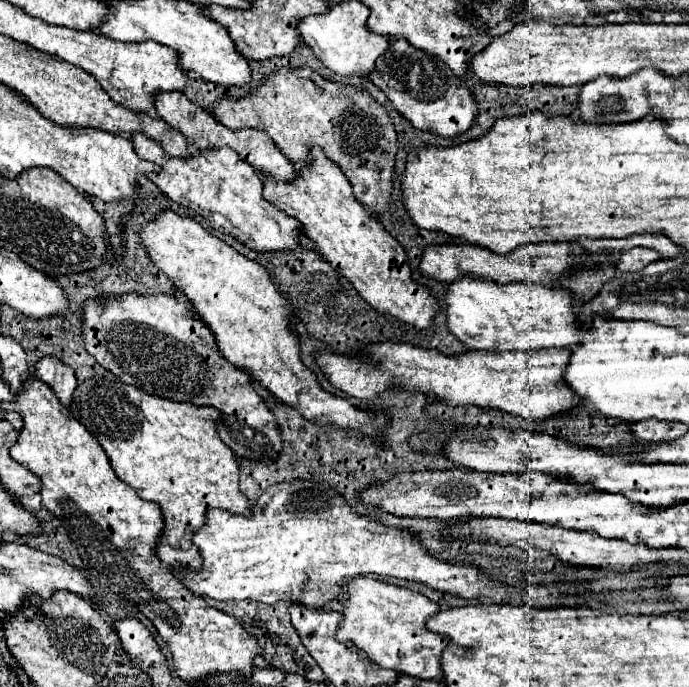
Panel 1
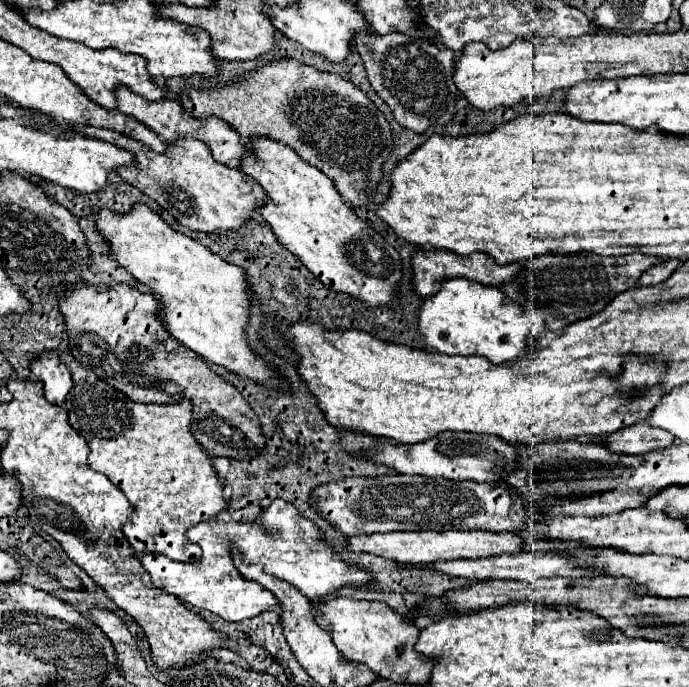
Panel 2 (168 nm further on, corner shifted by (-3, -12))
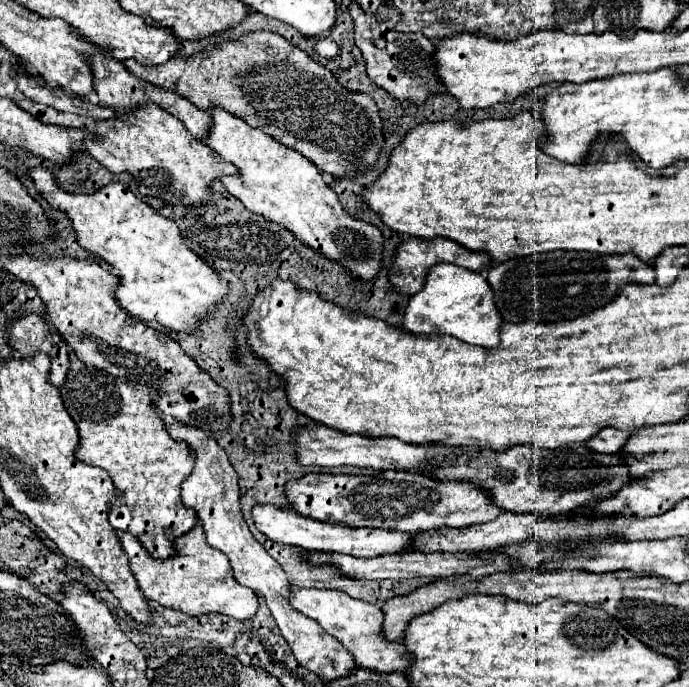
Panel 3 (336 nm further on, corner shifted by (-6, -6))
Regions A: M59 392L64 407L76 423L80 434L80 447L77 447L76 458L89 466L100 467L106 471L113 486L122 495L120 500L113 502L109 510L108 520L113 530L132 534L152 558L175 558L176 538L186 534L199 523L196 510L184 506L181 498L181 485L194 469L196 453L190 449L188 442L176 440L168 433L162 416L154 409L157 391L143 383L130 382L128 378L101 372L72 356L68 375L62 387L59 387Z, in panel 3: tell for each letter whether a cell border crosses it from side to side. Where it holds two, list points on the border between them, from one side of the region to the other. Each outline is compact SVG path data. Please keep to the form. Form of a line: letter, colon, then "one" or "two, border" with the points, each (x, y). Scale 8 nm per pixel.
A: one

